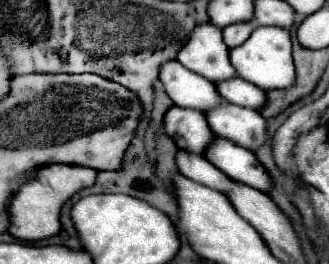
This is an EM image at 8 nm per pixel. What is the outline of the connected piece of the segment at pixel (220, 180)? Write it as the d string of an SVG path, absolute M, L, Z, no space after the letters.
M179 149L175 155L175 163L181 175L201 185L207 185L217 191L225 191L231 187L231 179L225 173L221 173L217 167L213 167L203 155L191 155L189 151Z

